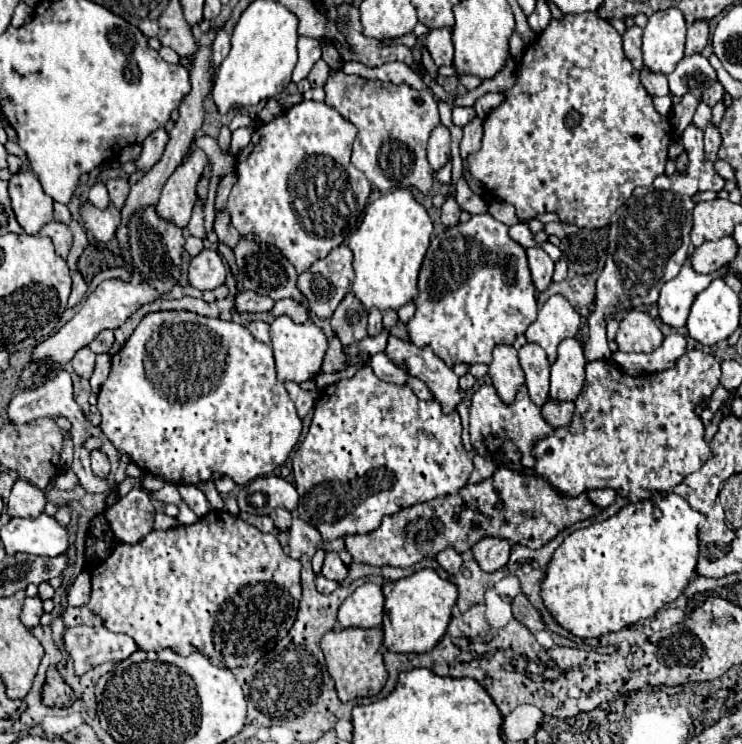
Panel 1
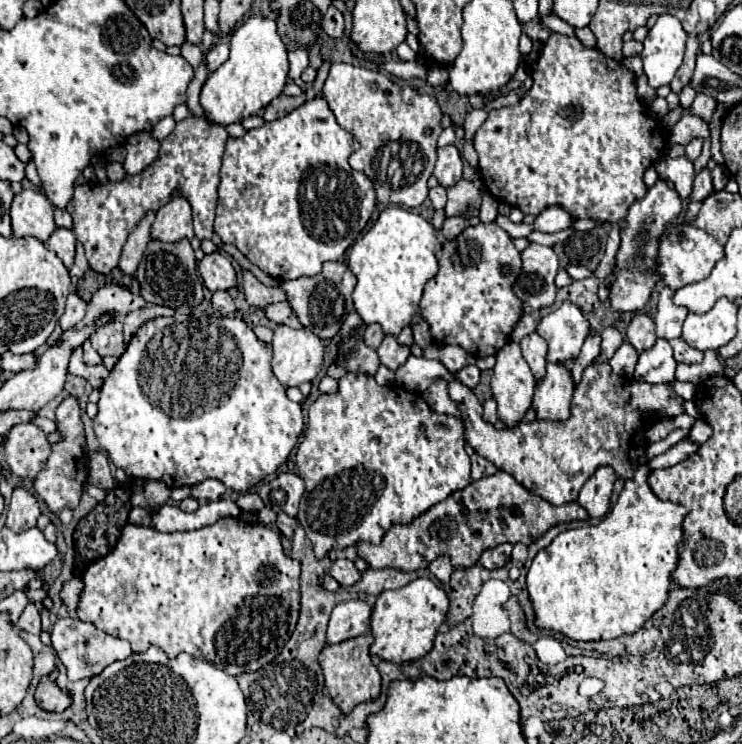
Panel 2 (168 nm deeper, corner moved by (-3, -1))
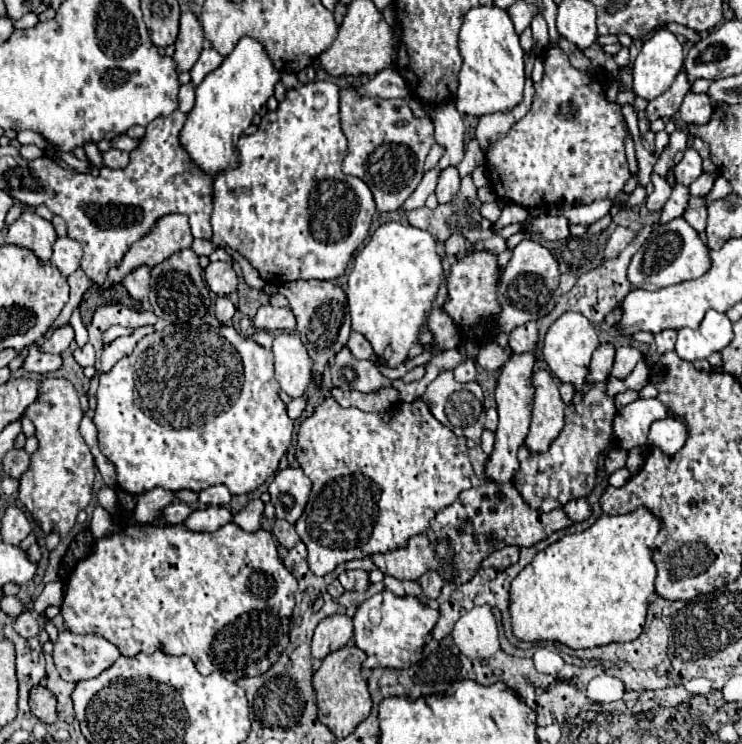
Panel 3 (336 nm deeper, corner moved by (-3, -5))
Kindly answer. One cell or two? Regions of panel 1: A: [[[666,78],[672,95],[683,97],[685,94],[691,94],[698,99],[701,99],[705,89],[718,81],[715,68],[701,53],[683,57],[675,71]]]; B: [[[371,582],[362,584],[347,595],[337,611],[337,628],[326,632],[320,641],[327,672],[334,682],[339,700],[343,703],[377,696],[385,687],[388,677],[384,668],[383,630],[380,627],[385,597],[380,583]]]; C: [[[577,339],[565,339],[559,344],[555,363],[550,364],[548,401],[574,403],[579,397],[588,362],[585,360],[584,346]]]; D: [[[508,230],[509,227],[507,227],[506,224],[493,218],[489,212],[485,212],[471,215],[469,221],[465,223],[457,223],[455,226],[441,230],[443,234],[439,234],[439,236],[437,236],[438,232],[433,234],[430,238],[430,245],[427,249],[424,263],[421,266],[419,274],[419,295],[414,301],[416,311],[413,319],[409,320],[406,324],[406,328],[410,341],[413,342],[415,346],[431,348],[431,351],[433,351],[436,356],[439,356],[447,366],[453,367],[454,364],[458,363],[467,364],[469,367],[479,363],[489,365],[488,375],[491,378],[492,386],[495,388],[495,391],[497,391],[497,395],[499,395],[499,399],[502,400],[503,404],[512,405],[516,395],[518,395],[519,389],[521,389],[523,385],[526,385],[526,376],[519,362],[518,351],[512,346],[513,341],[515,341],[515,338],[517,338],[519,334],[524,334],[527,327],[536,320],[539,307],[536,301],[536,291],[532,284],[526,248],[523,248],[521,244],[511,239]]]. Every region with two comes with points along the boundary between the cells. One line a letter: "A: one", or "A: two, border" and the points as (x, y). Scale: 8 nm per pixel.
A: one
B: two, border (379, 627), (357, 627), (336, 628)
C: one
D: two, border (511, 345), (499, 343), (492, 350), (491, 361), (487, 364)

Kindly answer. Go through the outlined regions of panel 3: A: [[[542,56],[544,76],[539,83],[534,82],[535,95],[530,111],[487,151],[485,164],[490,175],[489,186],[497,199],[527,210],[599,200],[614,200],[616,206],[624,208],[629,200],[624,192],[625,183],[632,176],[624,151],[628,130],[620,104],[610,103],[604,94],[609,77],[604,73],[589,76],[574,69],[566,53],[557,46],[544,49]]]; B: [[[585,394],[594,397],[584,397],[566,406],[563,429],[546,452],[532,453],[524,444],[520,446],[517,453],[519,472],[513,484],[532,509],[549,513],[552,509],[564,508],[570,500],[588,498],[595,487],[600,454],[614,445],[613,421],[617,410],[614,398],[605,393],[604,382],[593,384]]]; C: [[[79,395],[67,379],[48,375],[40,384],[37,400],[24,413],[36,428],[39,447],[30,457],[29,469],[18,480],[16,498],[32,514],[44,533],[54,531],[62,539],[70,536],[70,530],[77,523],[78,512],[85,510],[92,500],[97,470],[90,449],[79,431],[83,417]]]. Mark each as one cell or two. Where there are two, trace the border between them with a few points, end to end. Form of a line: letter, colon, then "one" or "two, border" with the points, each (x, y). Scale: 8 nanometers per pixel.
A: one
B: one
C: one

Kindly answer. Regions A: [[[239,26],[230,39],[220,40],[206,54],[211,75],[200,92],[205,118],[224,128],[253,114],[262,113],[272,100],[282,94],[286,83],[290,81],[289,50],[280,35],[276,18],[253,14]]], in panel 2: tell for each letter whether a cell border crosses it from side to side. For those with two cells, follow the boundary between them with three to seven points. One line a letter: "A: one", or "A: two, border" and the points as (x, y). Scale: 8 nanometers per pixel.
A: two, border (229, 39), (228, 58), (211, 74)

